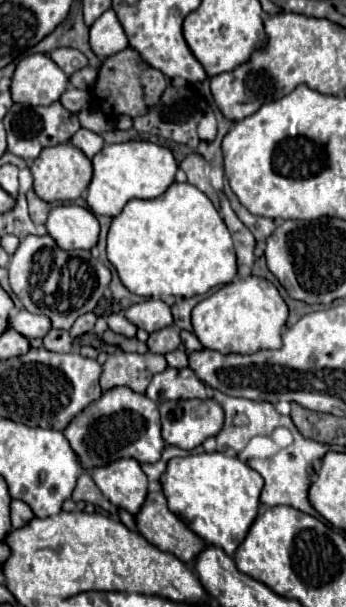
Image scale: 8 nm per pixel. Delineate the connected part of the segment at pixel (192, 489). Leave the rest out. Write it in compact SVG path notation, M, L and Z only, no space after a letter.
M199 453L189 457L173 457L161 477L163 493L169 509L207 545L223 549L233 557L237 545L245 539L259 509L259 493L263 477L247 463L223 453Z

